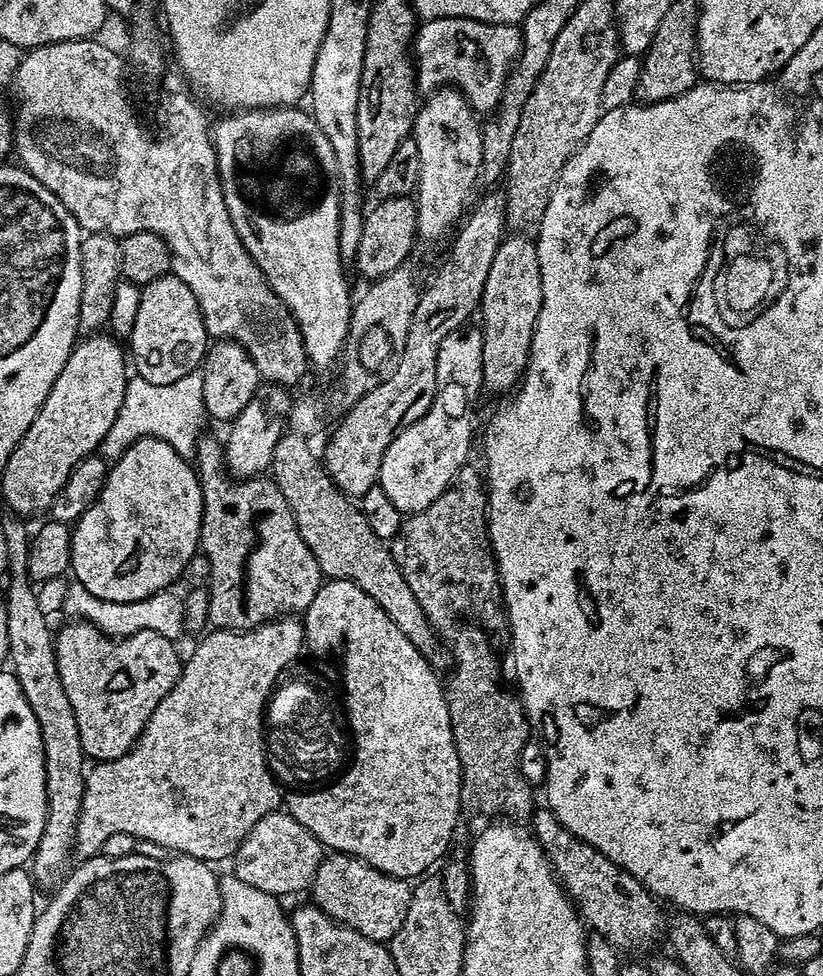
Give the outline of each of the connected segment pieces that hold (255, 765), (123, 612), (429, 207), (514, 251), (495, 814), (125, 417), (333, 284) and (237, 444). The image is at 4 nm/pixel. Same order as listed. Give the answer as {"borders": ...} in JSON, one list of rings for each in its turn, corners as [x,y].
{"borders":[[[[281,618],[249,628],[247,632],[212,630],[209,633],[189,656],[187,653],[174,690],[154,706],[154,714],[150,714],[136,745],[122,754],[122,758],[101,760],[87,769],[76,827],[77,857],[97,855],[102,842],[114,834],[130,834],[137,842],[145,840],[169,848],[167,851],[172,854],[217,862],[227,856],[235,857],[238,846],[256,823],[266,813],[281,807],[282,788],[268,780],[264,760],[260,760],[260,711],[276,668],[306,646],[303,623],[296,618]]],[[[77,582],[69,583],[63,611],[69,613],[69,617],[79,617],[87,620],[99,628],[106,636],[123,638],[134,634],[138,630],[154,630],[163,636],[179,637],[179,632],[185,631],[184,605],[181,597],[175,596],[174,591],[165,590],[142,598],[140,601],[116,602],[104,601],[95,597],[89,590]]],[[[449,86],[439,88],[425,100],[428,101],[417,107],[416,123],[412,126],[420,159],[414,199],[416,235],[421,241],[440,240],[444,235],[447,237],[461,223],[473,199],[472,191],[478,188],[480,168],[484,164],[482,124],[468,104],[468,99],[457,88]]],[[[508,234],[500,241],[498,254],[490,262],[490,274],[486,274],[486,286],[482,290],[478,321],[482,336],[482,374],[487,391],[508,392],[519,385],[528,366],[534,330],[538,314],[542,310],[542,270],[538,270],[538,250],[535,239],[524,234]]],[[[465,466],[444,493],[421,512],[409,515],[401,523],[398,534],[390,542],[394,562],[402,570],[418,606],[426,610],[426,618],[440,634],[440,639],[452,653],[454,667],[452,677],[446,680],[446,695],[450,710],[450,726],[454,734],[454,746],[460,763],[460,798],[465,809],[488,818],[507,818],[512,822],[528,822],[532,819],[533,785],[522,778],[518,770],[518,758],[522,746],[530,739],[528,716],[524,704],[511,687],[504,685],[500,677],[500,656],[492,645],[492,636],[480,625],[480,620],[501,619],[504,612],[504,592],[500,588],[500,571],[496,568],[496,556],[488,537],[488,509],[486,507],[486,484],[481,473]]],[[[199,371],[186,374],[186,378],[178,378],[178,382],[170,382],[170,386],[154,386],[154,382],[146,382],[141,376],[133,375],[126,386],[118,418],[114,418],[114,426],[110,426],[98,452],[105,461],[114,462],[134,442],[149,436],[174,446],[179,456],[188,458],[195,453],[196,443],[205,431],[204,420],[206,413]]],[[[277,106],[274,108],[249,108],[236,110],[231,114],[224,114],[220,121],[211,125],[212,144],[216,148],[216,165],[220,171],[220,185],[224,191],[224,210],[227,212],[242,246],[254,258],[254,262],[262,270],[262,274],[268,279],[269,286],[290,310],[290,314],[298,322],[304,349],[308,355],[309,365],[313,369],[324,372],[327,368],[335,369],[344,351],[344,343],[350,330],[350,318],[352,317],[352,305],[354,296],[348,293],[348,280],[344,277],[346,265],[340,258],[338,246],[338,230],[340,229],[340,184],[336,181],[336,163],[334,162],[334,149],[326,134],[318,130],[318,122],[300,106]]],[[[261,383],[254,398],[246,402],[246,410],[231,420],[228,437],[223,437],[224,466],[236,478],[256,478],[267,473],[272,466],[274,446],[284,437],[286,418],[294,403],[289,389],[282,384]]]]}

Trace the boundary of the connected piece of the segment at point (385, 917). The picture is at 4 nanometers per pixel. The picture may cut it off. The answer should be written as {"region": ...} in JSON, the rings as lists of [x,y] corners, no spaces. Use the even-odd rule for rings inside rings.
{"region":[[[328,854],[320,861],[318,870],[312,879],[310,900],[336,923],[358,930],[358,934],[371,940],[388,942],[391,941],[394,934],[398,934],[398,926],[402,926],[402,922],[406,922],[406,910],[410,910],[412,890],[413,885],[403,876],[391,876],[380,872],[354,856]]]}

